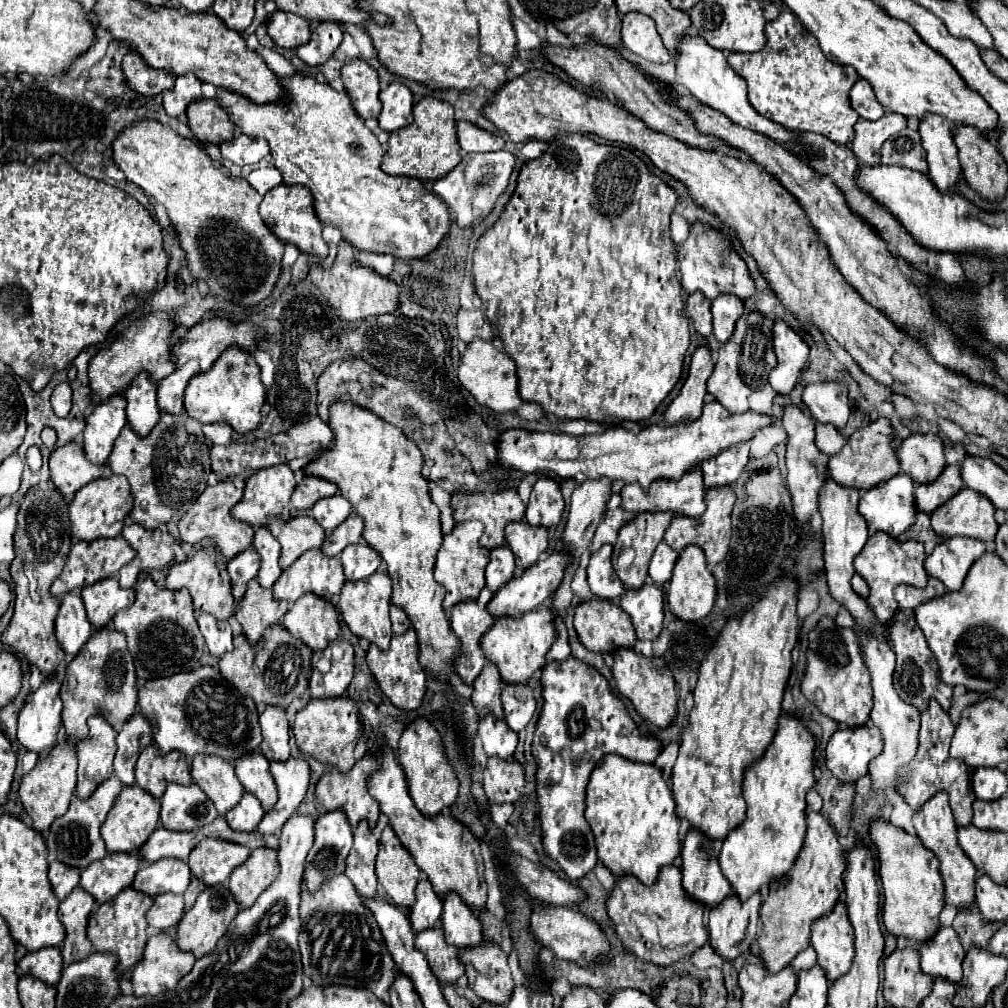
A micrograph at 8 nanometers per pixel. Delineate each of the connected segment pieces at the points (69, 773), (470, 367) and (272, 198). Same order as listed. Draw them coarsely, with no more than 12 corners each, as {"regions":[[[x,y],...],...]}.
{"regions":[[[56,744],[20,780],[34,830],[76,792],[76,748]],[[490,342],[460,356],[460,384],[478,404],[514,412],[514,362]],[[274,186],[260,204],[270,232],[328,256],[308,188]]]}

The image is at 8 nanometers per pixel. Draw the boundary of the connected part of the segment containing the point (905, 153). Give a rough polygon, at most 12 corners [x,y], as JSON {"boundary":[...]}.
{"boundary":[[904,128],[882,144],[882,164],[928,174],[920,134]]}

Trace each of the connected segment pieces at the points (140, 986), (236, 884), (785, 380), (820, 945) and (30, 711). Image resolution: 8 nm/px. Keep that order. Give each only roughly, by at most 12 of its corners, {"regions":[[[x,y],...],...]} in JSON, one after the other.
{"regions":[[[160,932],[132,972],[134,996],[174,990],[196,958]],[[256,848],[230,874],[230,892],[248,908],[276,880],[278,852]],[[784,320],[772,336],[778,364],[768,382],[778,394],[790,394],[808,346]],[[844,902],[812,924],[828,982],[850,970],[854,932]],[[52,674],[28,694],[18,740],[46,754],[62,726],[60,682]]]}

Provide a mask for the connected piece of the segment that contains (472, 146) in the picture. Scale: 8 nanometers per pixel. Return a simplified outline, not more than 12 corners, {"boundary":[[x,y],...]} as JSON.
{"boundary":[[458,120],[464,152],[504,148],[504,138],[470,120]]}

